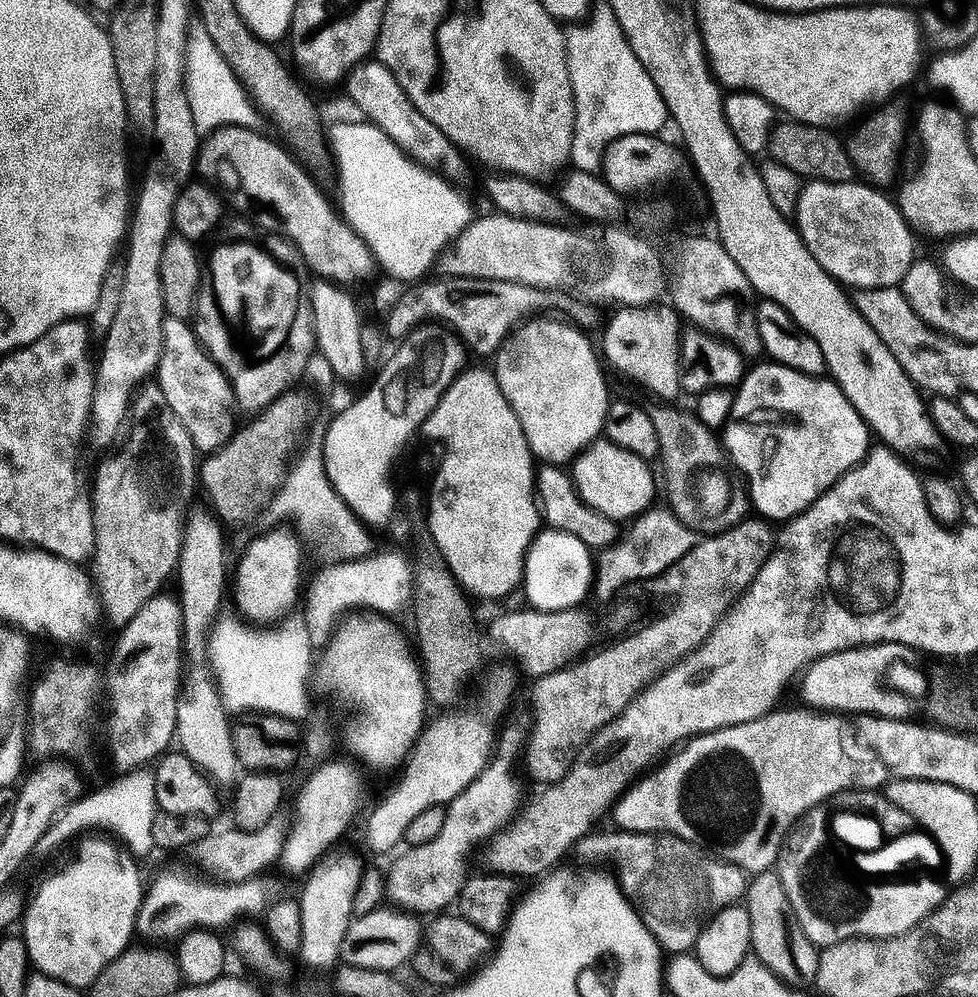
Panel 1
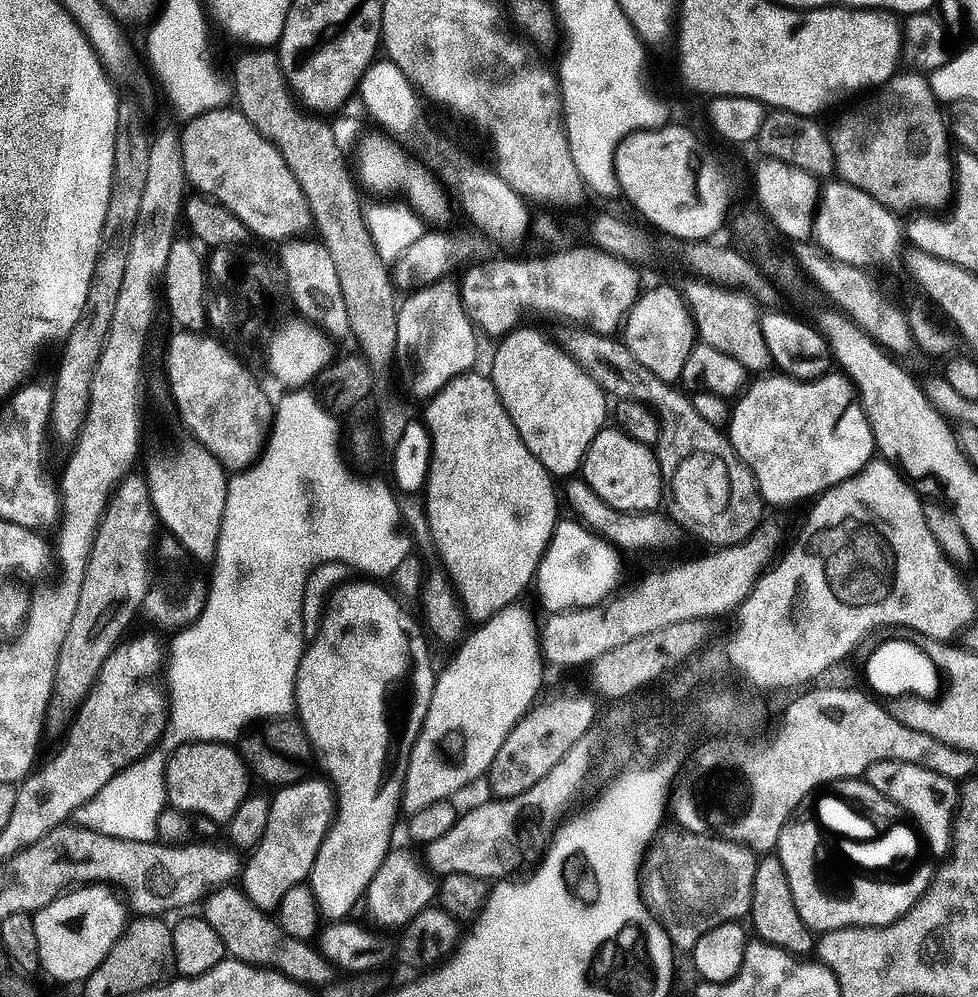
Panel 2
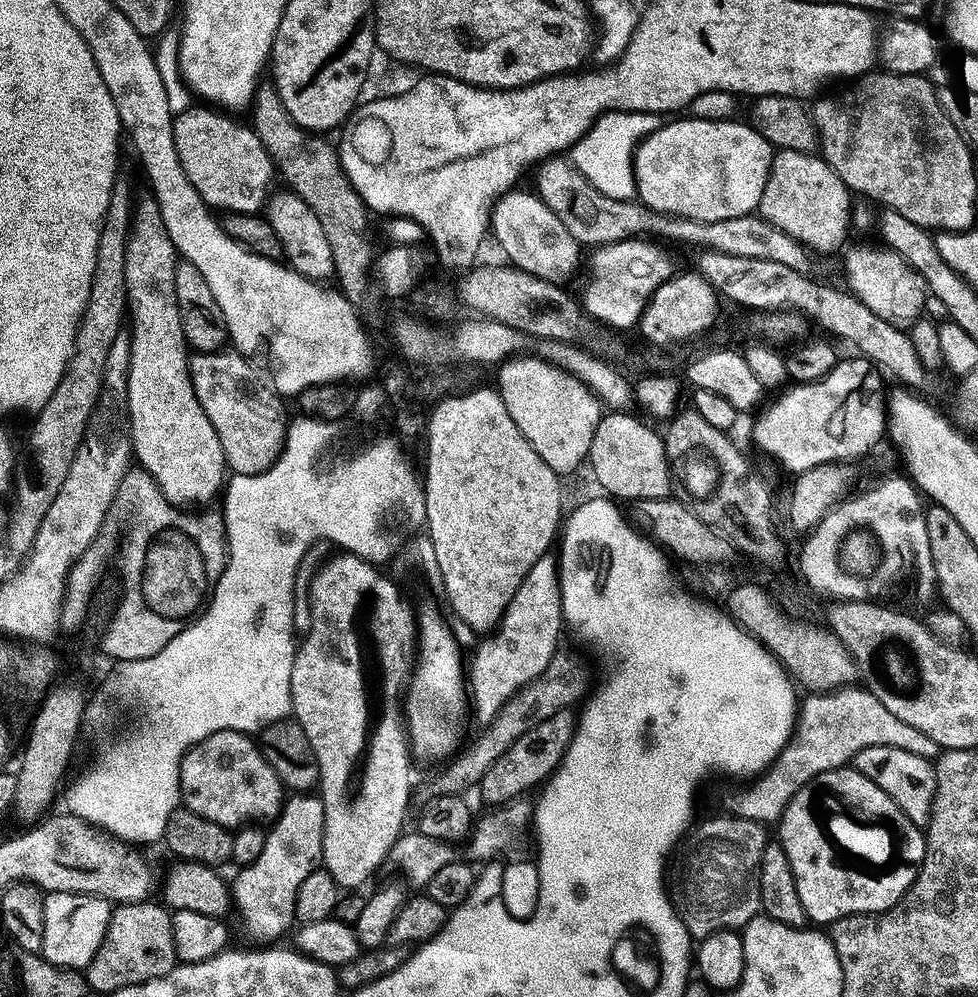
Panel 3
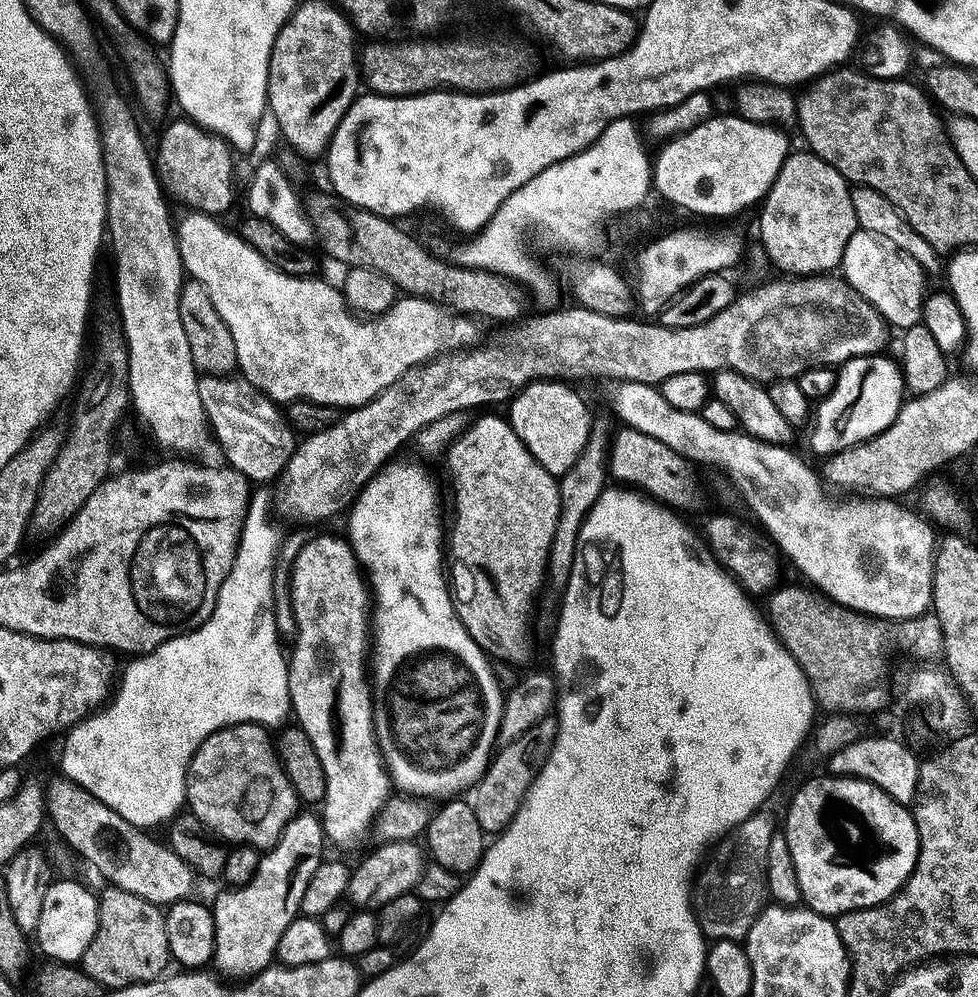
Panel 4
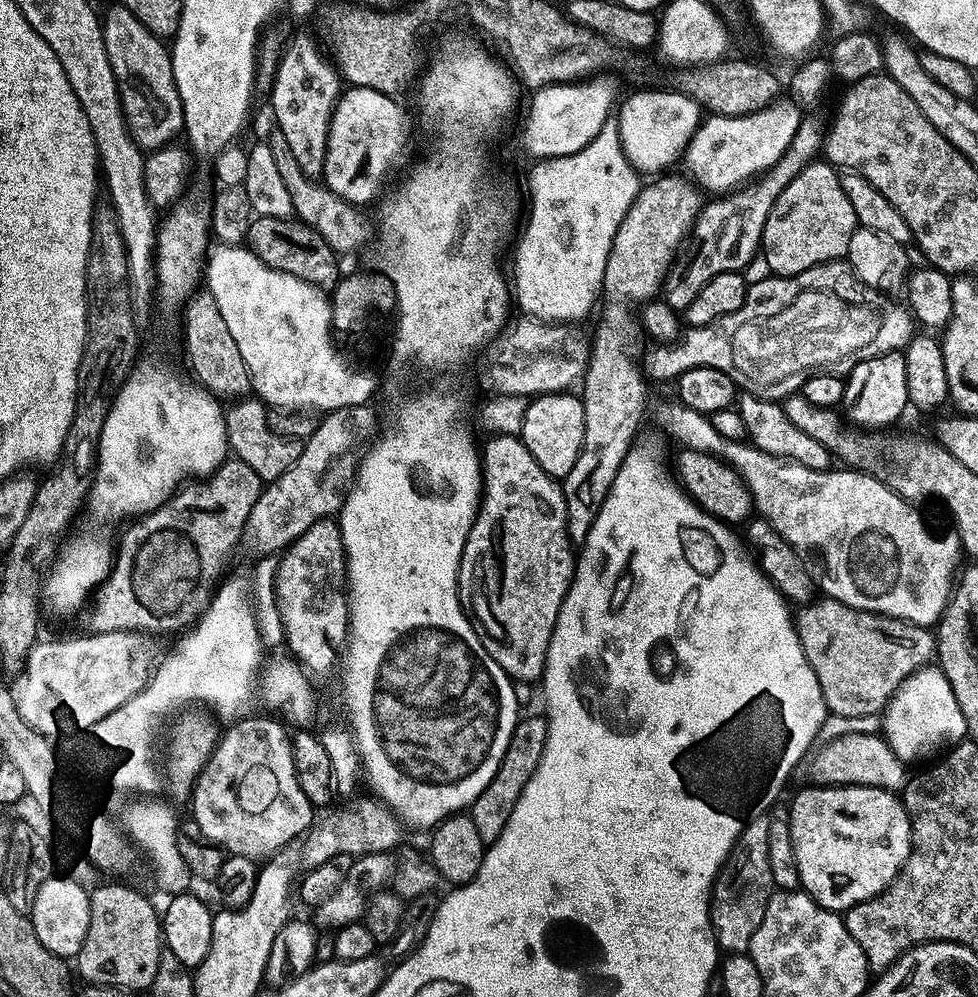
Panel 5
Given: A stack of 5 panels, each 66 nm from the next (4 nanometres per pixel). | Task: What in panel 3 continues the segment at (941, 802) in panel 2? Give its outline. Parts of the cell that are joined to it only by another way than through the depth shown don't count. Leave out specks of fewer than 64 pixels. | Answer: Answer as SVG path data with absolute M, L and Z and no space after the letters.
M872 746L856 756L854 767L857 772L866 774L866 778L870 778L870 782L874 782L878 790L886 790L886 794L894 798L896 805L921 830L928 828L936 801L936 770L933 761L906 750L898 750L894 746Z

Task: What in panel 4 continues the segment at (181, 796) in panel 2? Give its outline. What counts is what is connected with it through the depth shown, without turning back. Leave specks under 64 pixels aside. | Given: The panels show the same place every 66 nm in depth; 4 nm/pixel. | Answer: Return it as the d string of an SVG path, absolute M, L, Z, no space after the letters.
M238 724L206 738L206 742L192 757L192 767L188 773L187 807L191 815L199 818L221 841L232 846L267 850L283 838L286 826L290 826L290 822L301 815L302 801L282 766L273 733L261 724Z

